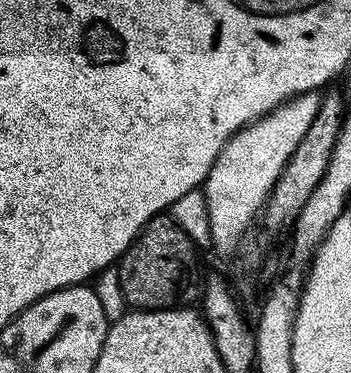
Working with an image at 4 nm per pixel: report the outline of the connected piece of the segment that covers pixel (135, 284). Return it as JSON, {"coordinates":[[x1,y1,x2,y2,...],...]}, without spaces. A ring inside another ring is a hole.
{"coordinates":[[168,214,152,218,124,251,118,267,122,294,133,309,157,312,163,308,187,308,201,299,202,275,196,244,188,237,187,230,178,221,171,220]]}

